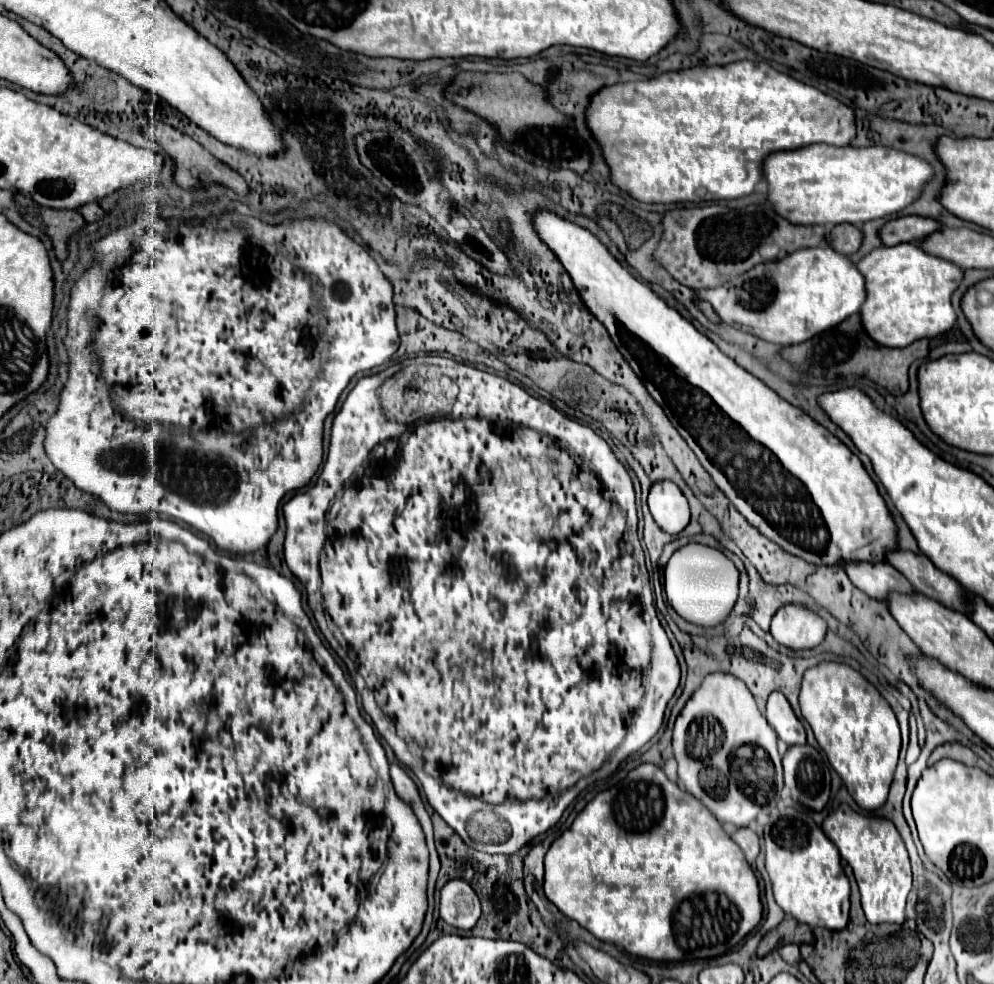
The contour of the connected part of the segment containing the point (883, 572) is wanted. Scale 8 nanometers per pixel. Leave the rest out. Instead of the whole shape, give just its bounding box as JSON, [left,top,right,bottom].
[840,560,914,600]

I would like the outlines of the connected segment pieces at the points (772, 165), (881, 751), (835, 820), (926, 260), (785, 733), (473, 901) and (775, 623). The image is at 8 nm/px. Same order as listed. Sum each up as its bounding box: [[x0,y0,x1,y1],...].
[[764,144,934,226],[800,662,900,810],[822,804,912,924],[858,244,964,348],[764,692,806,746],[440,880,480,930],[770,604,826,650]]

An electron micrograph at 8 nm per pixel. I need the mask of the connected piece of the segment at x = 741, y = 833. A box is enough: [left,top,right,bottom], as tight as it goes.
[732,828,760,864]

